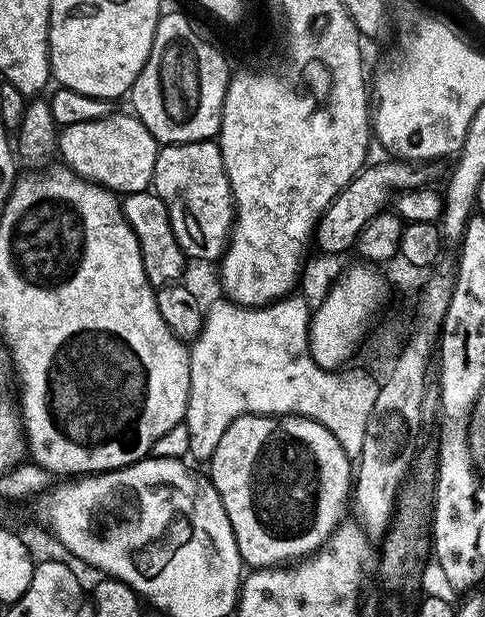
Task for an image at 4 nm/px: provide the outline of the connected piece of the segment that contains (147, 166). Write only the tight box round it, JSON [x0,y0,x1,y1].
[57,112,161,194]

